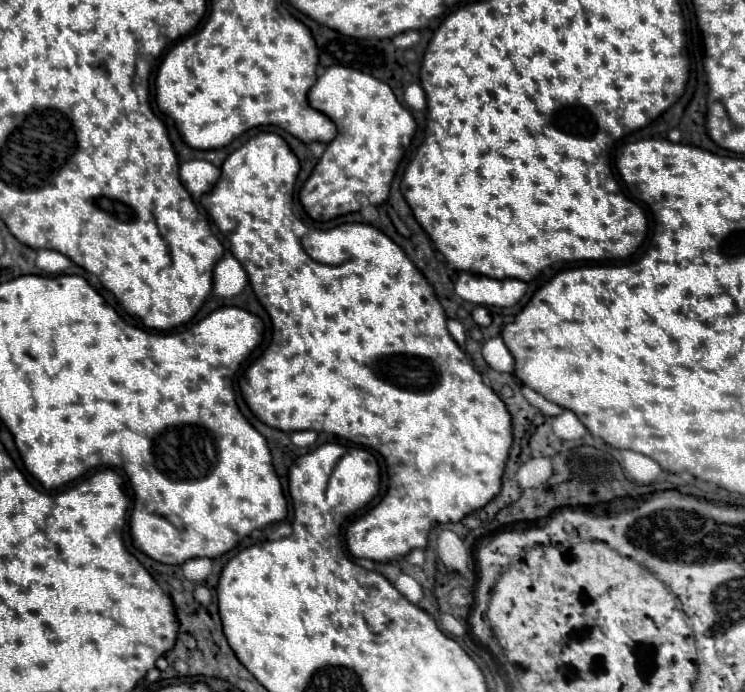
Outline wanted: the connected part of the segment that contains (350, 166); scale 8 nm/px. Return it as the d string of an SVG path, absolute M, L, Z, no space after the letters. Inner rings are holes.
M345 66L327 68L309 90L309 102L311 108L331 118L337 126L335 140L325 146L321 160L299 190L299 200L309 218L325 222L357 212L363 198L373 206L385 202L393 174L415 134L417 124L411 112L397 102L385 82Z

